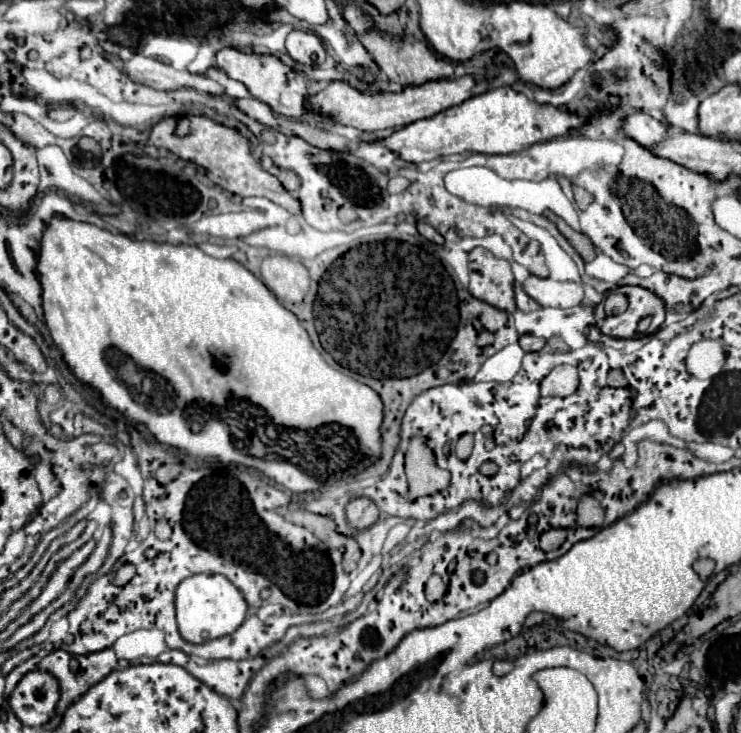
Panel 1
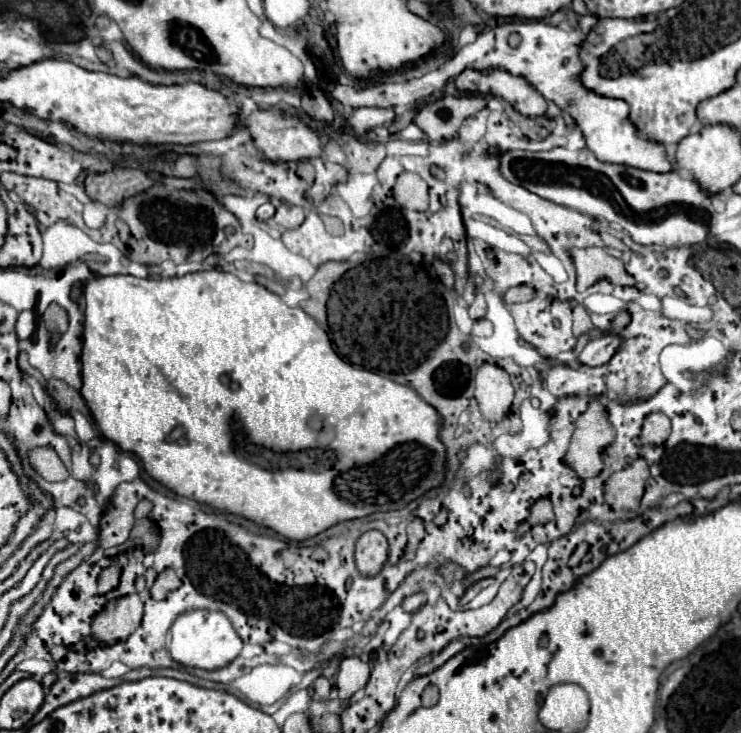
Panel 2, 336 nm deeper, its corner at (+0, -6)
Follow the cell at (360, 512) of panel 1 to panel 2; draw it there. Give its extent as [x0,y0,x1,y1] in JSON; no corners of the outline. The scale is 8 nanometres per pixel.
[356,531,388,577]

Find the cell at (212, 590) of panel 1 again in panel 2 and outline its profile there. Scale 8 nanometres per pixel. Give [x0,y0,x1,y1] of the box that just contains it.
[170,611,242,669]

